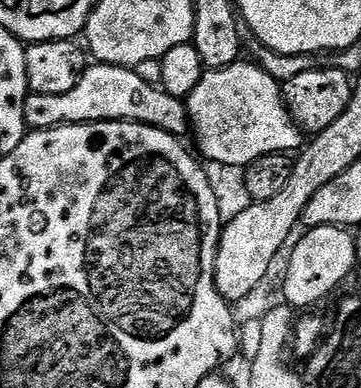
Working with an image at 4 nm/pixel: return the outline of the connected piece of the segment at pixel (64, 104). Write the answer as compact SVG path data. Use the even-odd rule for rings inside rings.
M88 64L73 91L65 95L31 93L23 108L28 130L52 129L55 125L84 125L90 121L136 121L152 125L180 139L188 136L191 119L182 100L157 85L145 83L134 68L126 65Z

